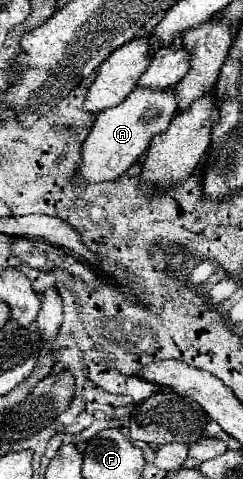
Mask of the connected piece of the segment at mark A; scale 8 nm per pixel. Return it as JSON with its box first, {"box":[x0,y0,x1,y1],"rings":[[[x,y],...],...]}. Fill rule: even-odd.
{"box":[80,86,176,182],"rings":[[[136,86],[124,102],[118,106],[106,108],[104,112],[96,114],[96,122],[90,130],[90,136],[86,138],[82,146],[82,162],[80,162],[80,178],[86,182],[102,182],[102,180],[116,180],[120,174],[124,174],[134,162],[140,160],[140,156],[150,146],[152,138],[166,130],[166,124],[170,124],[170,118],[176,112],[176,98],[172,86],[168,88],[144,88]]]}

